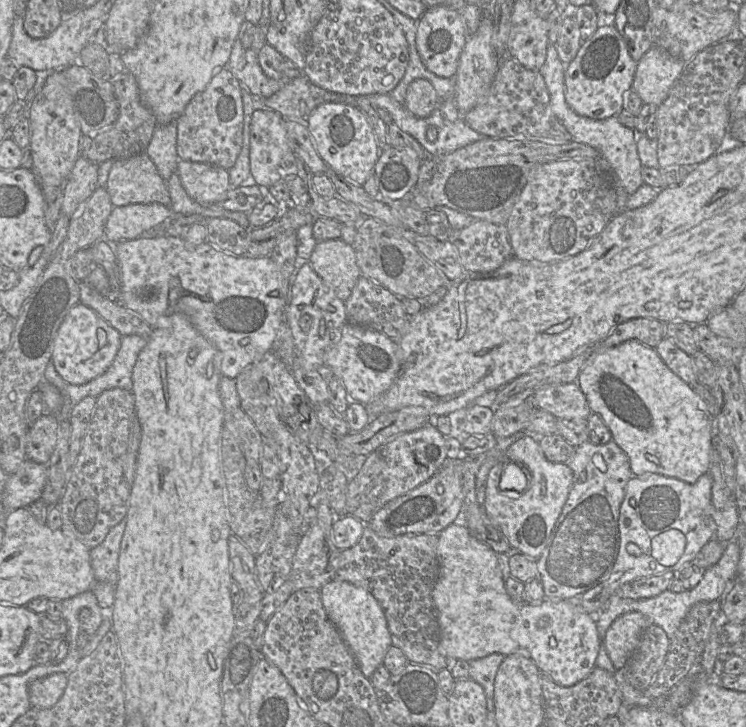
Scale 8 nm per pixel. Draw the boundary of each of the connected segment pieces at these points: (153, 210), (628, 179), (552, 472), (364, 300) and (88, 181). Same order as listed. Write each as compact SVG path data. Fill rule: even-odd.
M161 203L114 206L105 225L104 239L109 243L133 240L173 218L170 207Z
M549 42L547 57L540 73L545 79L554 114L571 134L574 141L587 144L599 151L601 158L598 160L602 160L602 168L610 171L620 187L629 195L635 193L644 183L642 164L637 152L639 134L634 129L621 124L617 116L598 120L577 114L565 99L565 69L566 65L560 60L555 45Z
M521 435L507 448L502 460L489 471L483 507L500 526L512 550L537 560L546 547L572 484L573 471L567 464L547 460L537 439ZM509 462L520 465L528 477L528 487L522 492L503 491L499 487L502 472Z
M362 275L358 279L351 296L346 300L345 306L347 323L381 332L396 342L407 331L411 319L404 309L402 300L397 295Z
M80 155L64 183L62 212L70 218L98 187L98 164Z

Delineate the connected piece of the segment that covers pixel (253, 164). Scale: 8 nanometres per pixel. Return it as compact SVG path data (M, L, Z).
M269 108L256 109L250 123L250 170L258 186L270 187L282 181L284 171L295 161L288 140L285 119Z

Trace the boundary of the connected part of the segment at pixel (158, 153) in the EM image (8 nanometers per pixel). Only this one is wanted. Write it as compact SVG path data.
M175 121L157 124L145 154L156 165L162 178L167 181L178 172L179 157L176 148L177 128Z

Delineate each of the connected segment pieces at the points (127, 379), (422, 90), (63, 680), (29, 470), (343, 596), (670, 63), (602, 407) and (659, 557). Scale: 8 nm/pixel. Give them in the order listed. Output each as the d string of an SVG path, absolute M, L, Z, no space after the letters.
M140 335L122 336L120 348L104 373L85 384L67 384L66 391L72 405L87 396L98 397L103 391L111 388L131 391L133 369L139 353L147 342L148 339Z
M416 79L409 84L403 105L415 117L426 118L439 106L439 97L431 82Z
M61 672L36 679L29 686L31 706L40 709L53 707L63 695L67 682L68 675Z
M25 459L15 473L7 476L2 496L4 509L9 512L28 508L40 499L47 482L48 465Z
M331 580L320 589L320 595L328 618L339 631L364 676L369 679L375 669L380 664L383 664L386 651L392 645L391 635L382 607L368 590L345 581Z
M652 46L639 60L632 83L644 104L657 107L666 99L686 62Z
M628 340L600 353L583 368L577 384L593 413L601 417L612 434L612 440L629 457L631 471L641 480L653 474L695 483L709 472L713 438L713 418L706 412L691 385L677 376L661 359L655 348L637 340Z
M668 530L652 540L652 556L659 564L673 567L684 554L686 543L686 536L680 530Z

